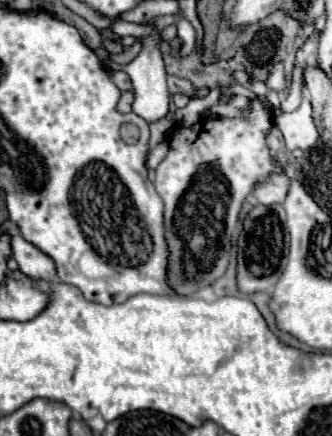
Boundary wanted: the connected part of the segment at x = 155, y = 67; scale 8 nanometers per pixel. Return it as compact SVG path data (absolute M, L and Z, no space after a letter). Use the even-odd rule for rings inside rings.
M143 22L143 24L113 24L113 32L119 36L137 36L141 42L141 50L139 54L121 69L113 70L118 67L115 62L101 61L104 69L112 71L123 71L129 74L131 82L133 82L133 90L135 90L135 102L133 102L133 112L139 114L141 118L145 118L147 122L159 120L167 114L169 110L169 90L167 90L167 82L165 82L165 68L163 68L163 58L161 58L161 36L159 36L159 28L153 22Z

